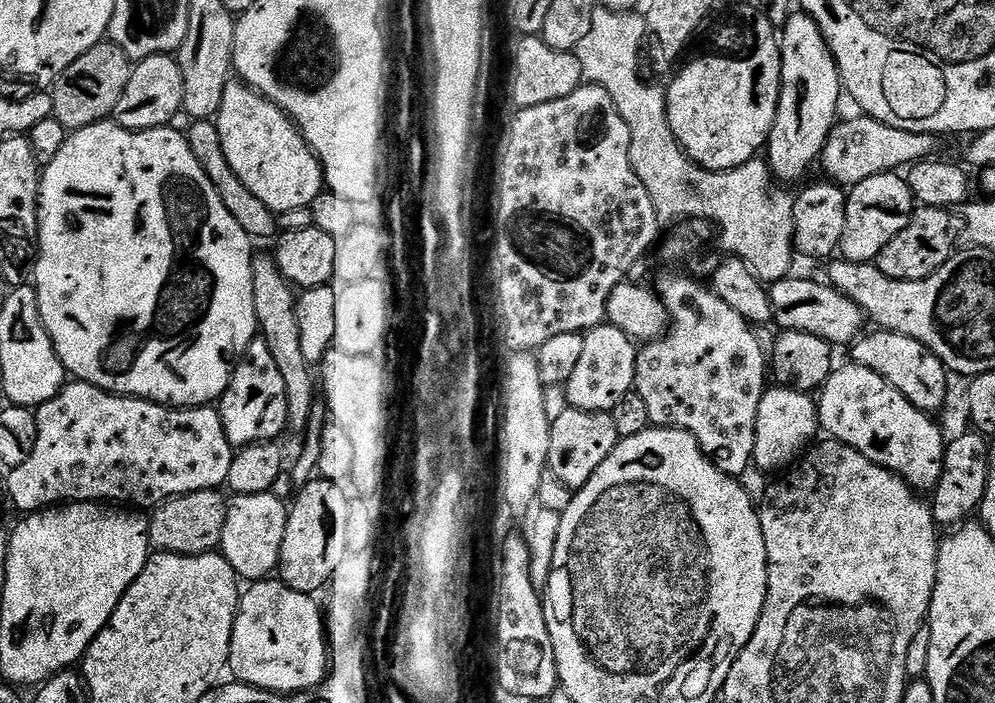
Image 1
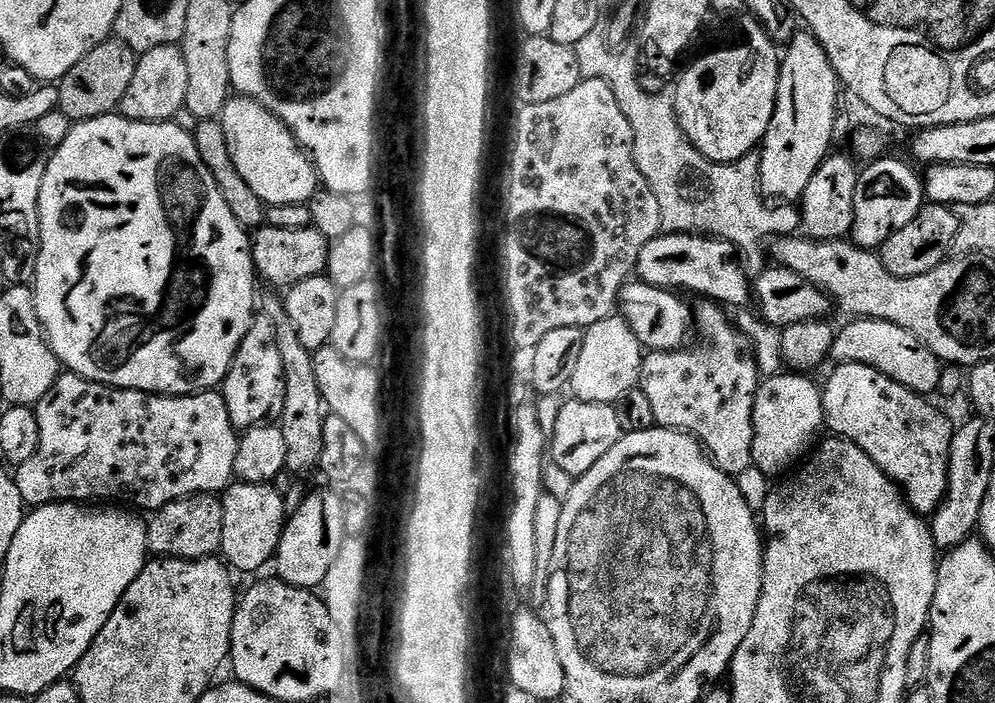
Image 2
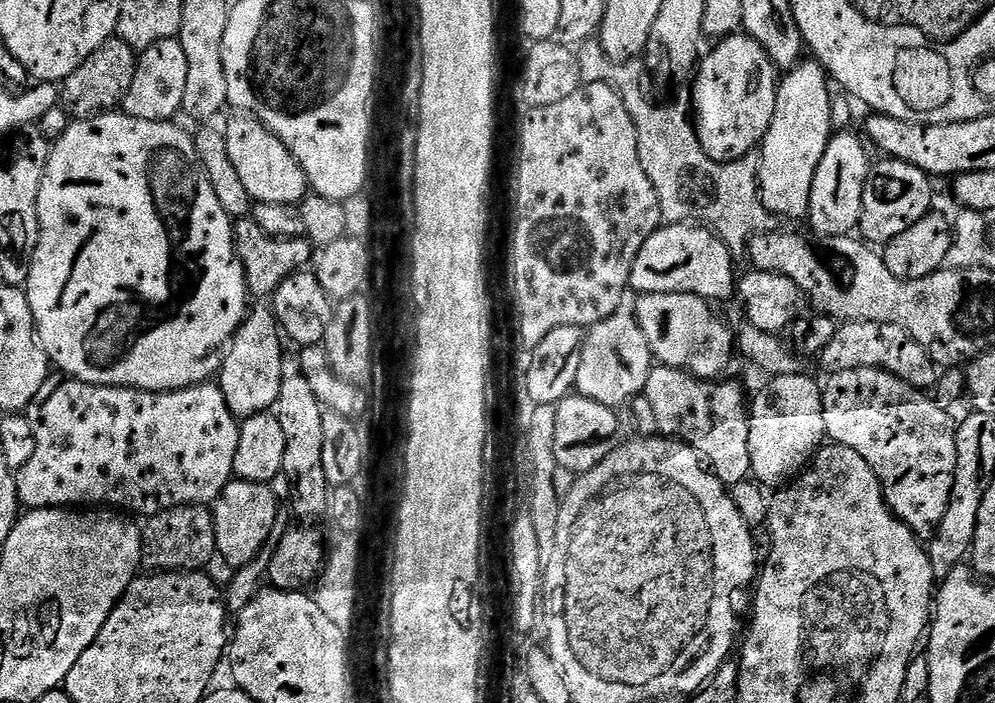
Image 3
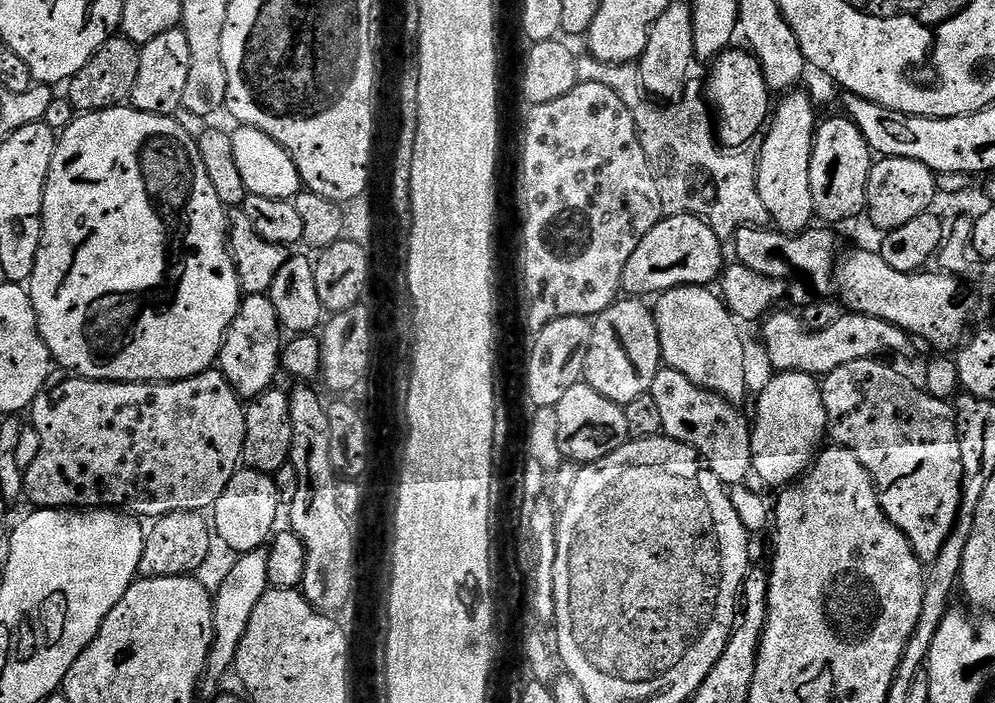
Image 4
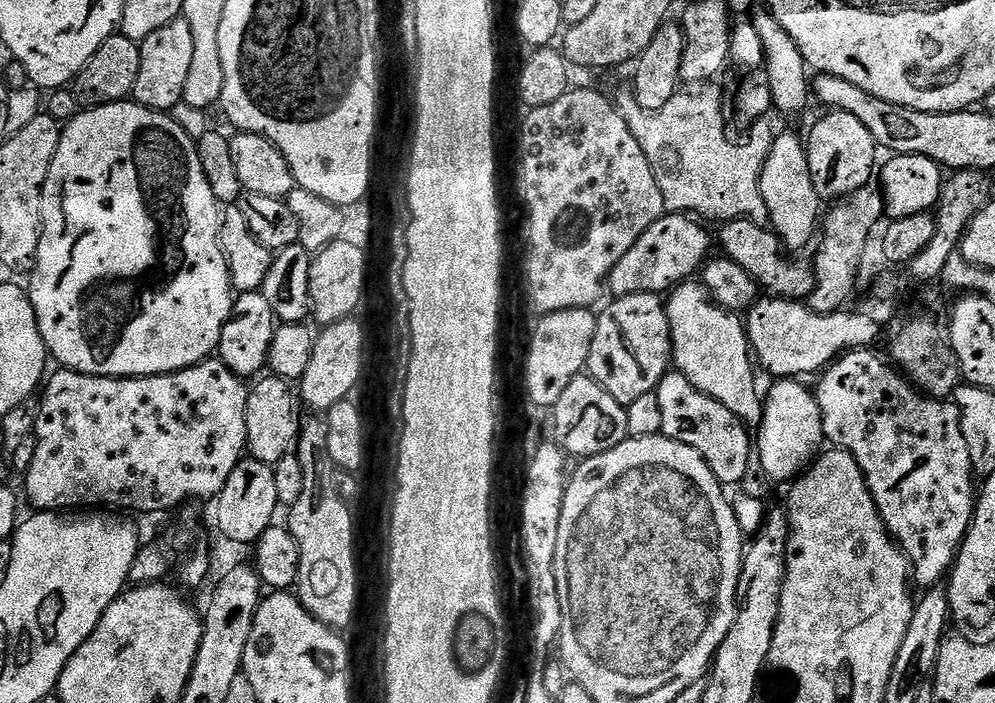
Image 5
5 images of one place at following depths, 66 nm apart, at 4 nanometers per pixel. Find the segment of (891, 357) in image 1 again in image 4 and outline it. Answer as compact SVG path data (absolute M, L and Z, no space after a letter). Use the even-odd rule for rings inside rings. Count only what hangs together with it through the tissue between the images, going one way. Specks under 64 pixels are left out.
M776 310L763 321L764 324L764 352L773 364L776 372L805 372L817 378L823 378L838 370L838 366L846 366L846 362L858 362L879 357L880 352L904 352L908 348L909 333L902 331L898 326L886 322L882 318L863 316L857 312L843 314L833 325L826 326L820 331L812 331L804 324L795 312L780 312Z

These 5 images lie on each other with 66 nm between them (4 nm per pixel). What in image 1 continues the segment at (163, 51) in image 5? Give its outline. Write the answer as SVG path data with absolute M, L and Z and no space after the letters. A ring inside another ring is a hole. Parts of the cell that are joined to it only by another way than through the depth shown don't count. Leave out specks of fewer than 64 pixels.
M172 54L147 56L133 67L132 77L126 85L126 94L122 94L122 102L118 102L114 120L132 132L144 132L148 128L171 125L172 119L181 115L183 107L184 91L179 59Z

